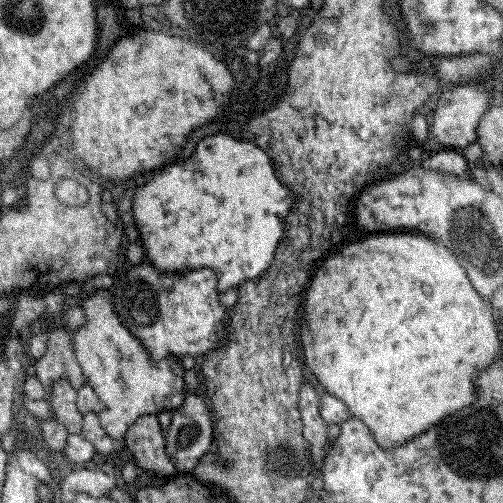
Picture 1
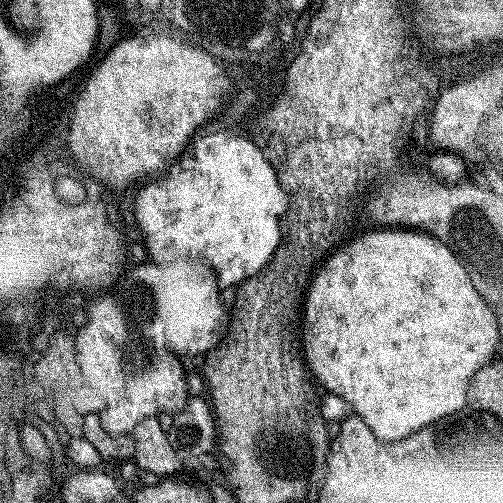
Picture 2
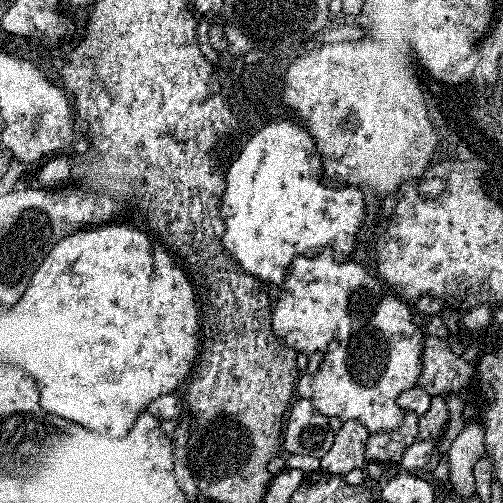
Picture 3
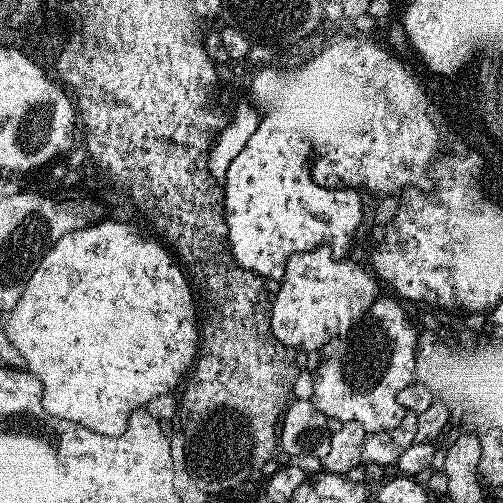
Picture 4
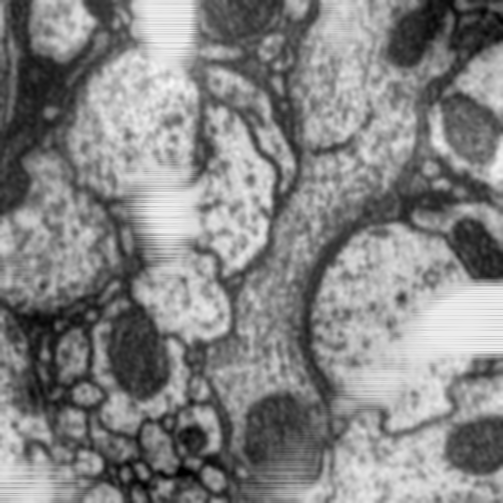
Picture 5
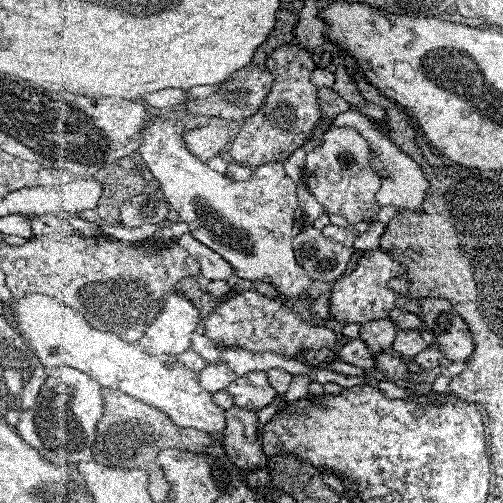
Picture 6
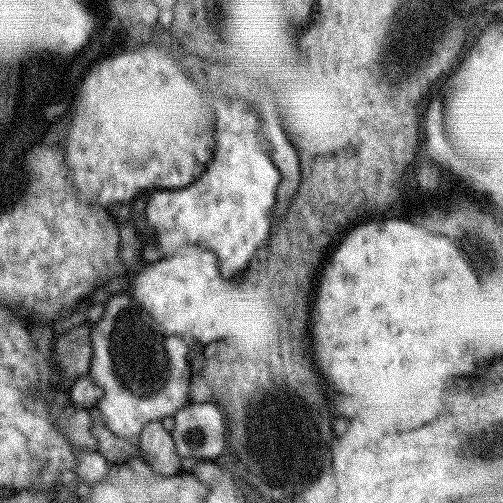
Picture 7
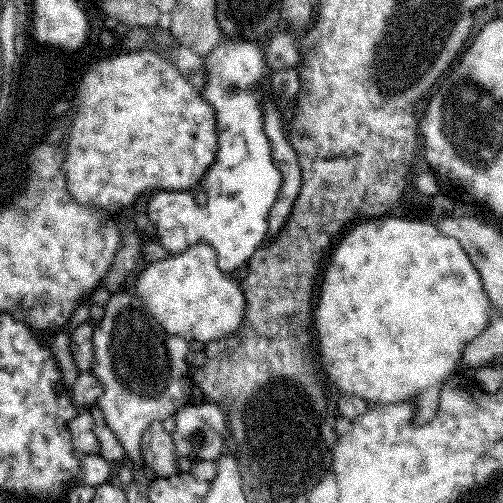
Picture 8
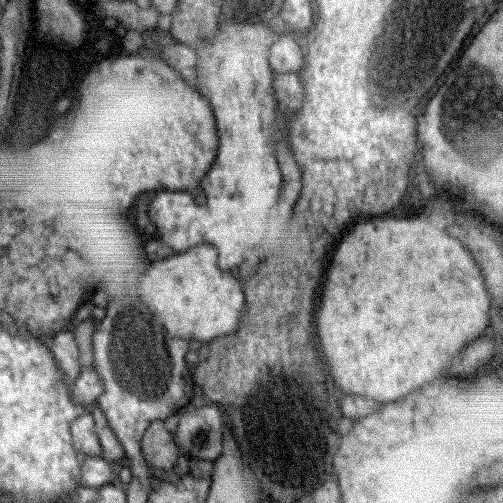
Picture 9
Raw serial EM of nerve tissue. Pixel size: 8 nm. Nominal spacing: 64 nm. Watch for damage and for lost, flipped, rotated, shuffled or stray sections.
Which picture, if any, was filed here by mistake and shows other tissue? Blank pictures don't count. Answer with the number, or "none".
6

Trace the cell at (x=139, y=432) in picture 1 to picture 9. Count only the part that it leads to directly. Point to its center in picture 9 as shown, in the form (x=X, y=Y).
(x=159, y=448)

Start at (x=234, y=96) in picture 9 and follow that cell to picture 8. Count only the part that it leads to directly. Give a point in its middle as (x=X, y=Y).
(x=241, y=185)

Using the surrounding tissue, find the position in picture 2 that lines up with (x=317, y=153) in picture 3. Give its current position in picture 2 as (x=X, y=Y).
(x=185, y=153)

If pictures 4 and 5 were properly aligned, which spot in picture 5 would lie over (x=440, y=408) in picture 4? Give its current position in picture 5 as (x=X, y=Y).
(x=62, y=408)

